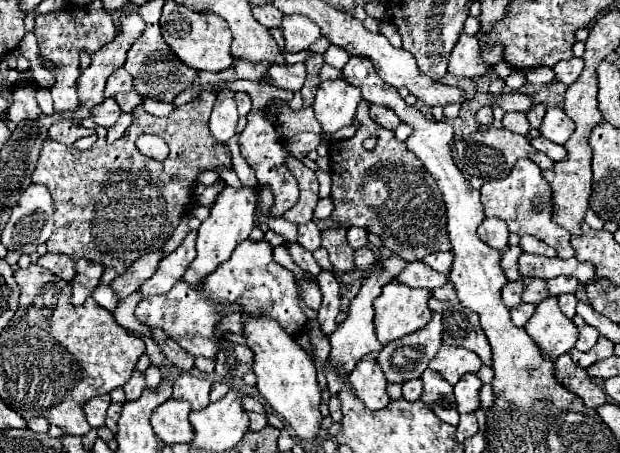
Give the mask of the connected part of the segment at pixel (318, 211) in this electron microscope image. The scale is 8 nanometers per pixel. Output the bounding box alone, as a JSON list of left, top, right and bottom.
[314,197,334,220]

